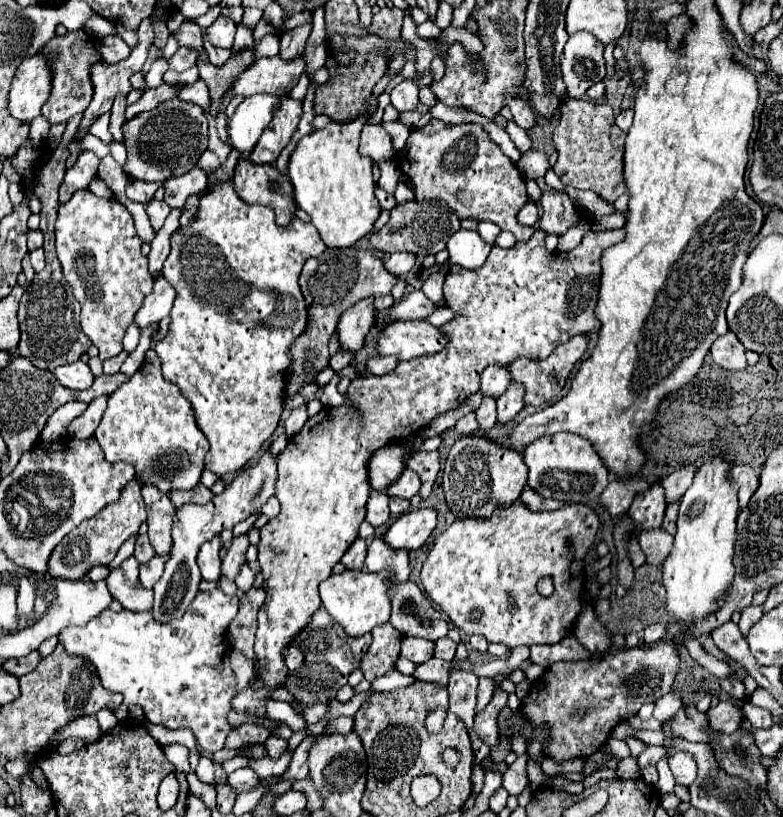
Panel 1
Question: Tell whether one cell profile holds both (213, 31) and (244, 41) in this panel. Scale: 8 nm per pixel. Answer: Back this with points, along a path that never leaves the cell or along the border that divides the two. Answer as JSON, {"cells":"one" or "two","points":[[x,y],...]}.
{"cells":"two","points":[[232,49],[235,40],[235,35],[237,32],[237,25]]}

